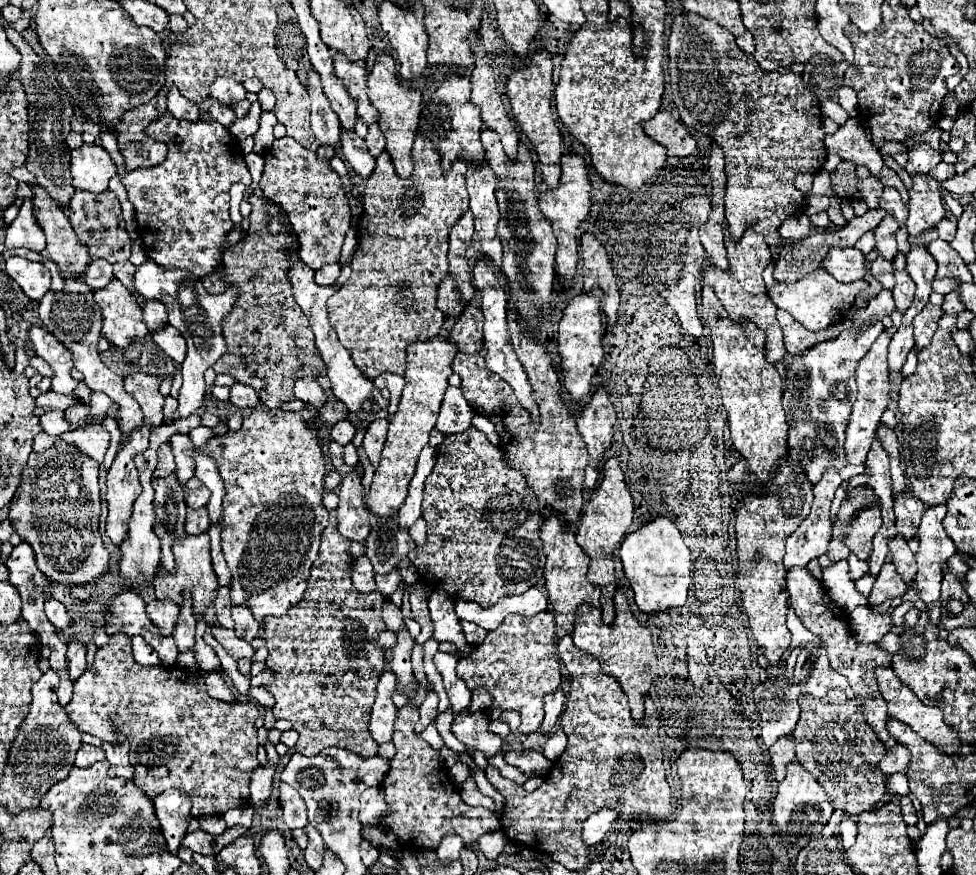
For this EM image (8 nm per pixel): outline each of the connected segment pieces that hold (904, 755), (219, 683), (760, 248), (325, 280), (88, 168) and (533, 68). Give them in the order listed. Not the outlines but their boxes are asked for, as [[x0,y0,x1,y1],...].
[[879,745,911,775],[205,673,233,703],[707,223,785,363],[315,263,341,285],[71,145,117,193],[507,49,561,187]]

